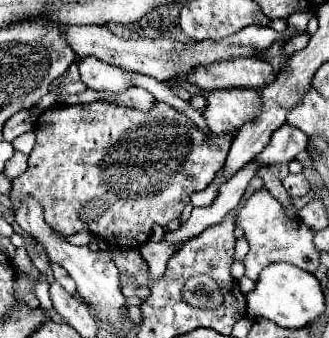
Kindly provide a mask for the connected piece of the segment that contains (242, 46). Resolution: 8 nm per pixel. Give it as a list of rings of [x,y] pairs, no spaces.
[[[63,25],[61,27],[63,39],[77,53],[77,57],[83,59],[83,57],[93,55],[103,63],[119,65],[119,67],[155,77],[159,81],[165,81],[171,77],[183,77],[199,65],[211,65],[211,63],[229,61],[229,59],[237,59],[237,57],[253,57],[253,55],[269,49],[273,43],[287,41],[299,33],[303,33],[303,31],[293,31],[289,27],[285,31],[275,31],[271,27],[245,27],[237,35],[231,35],[229,39],[221,39],[221,41],[207,39],[207,41],[197,41],[197,43],[181,43],[181,41],[173,41],[173,39],[135,39],[135,41],[119,39],[105,25],[101,25],[101,27],[97,27],[97,25]]]

